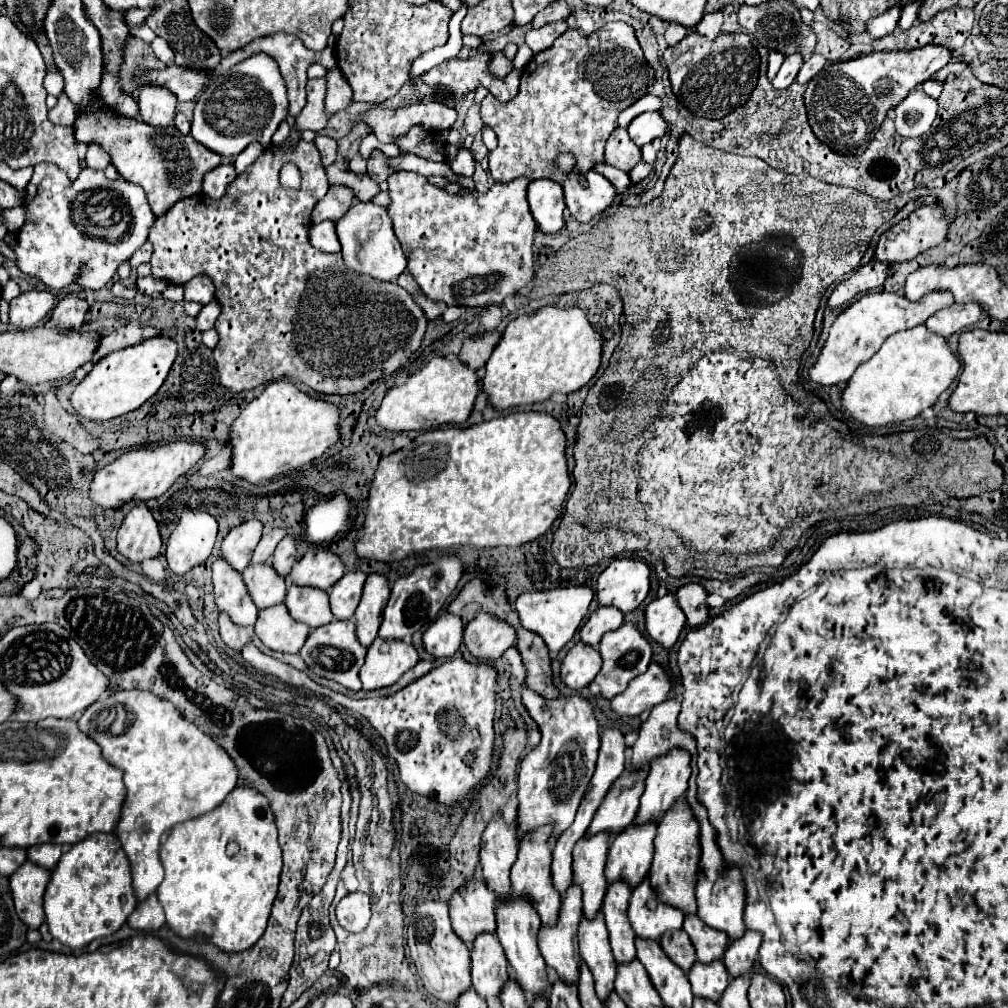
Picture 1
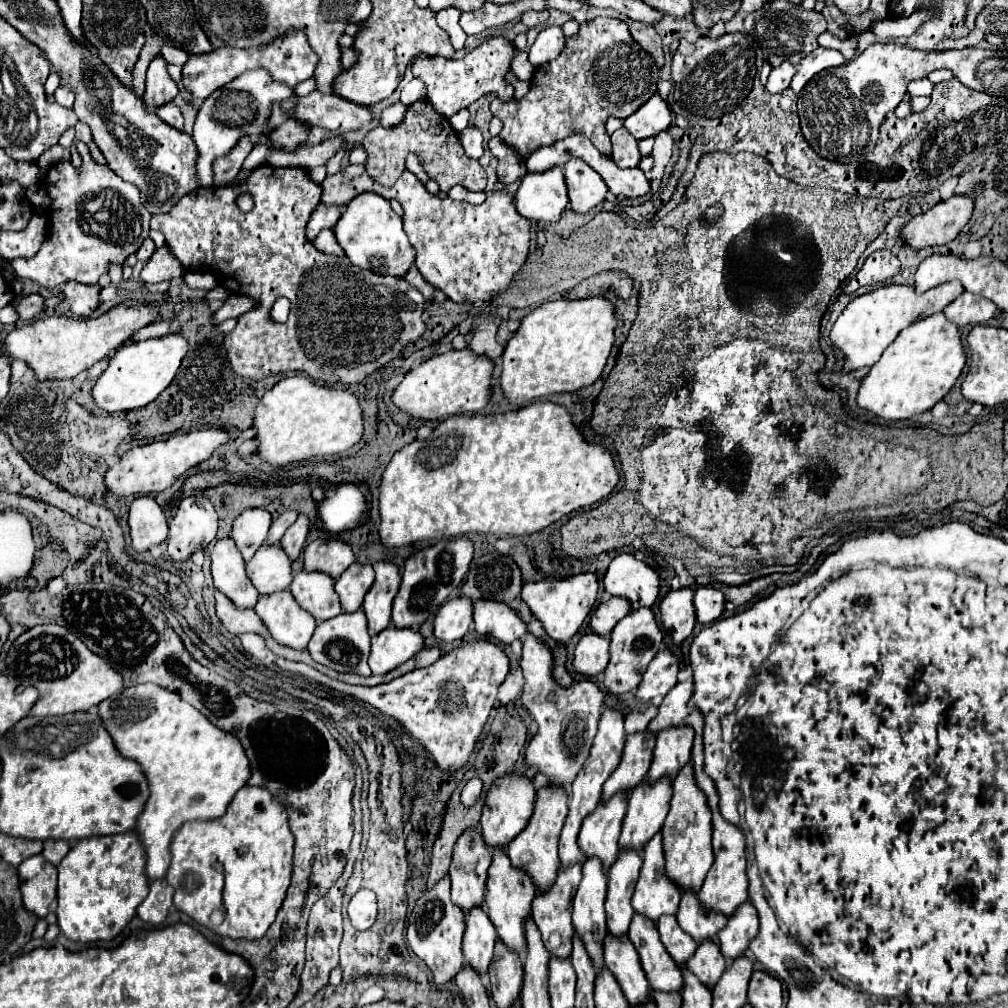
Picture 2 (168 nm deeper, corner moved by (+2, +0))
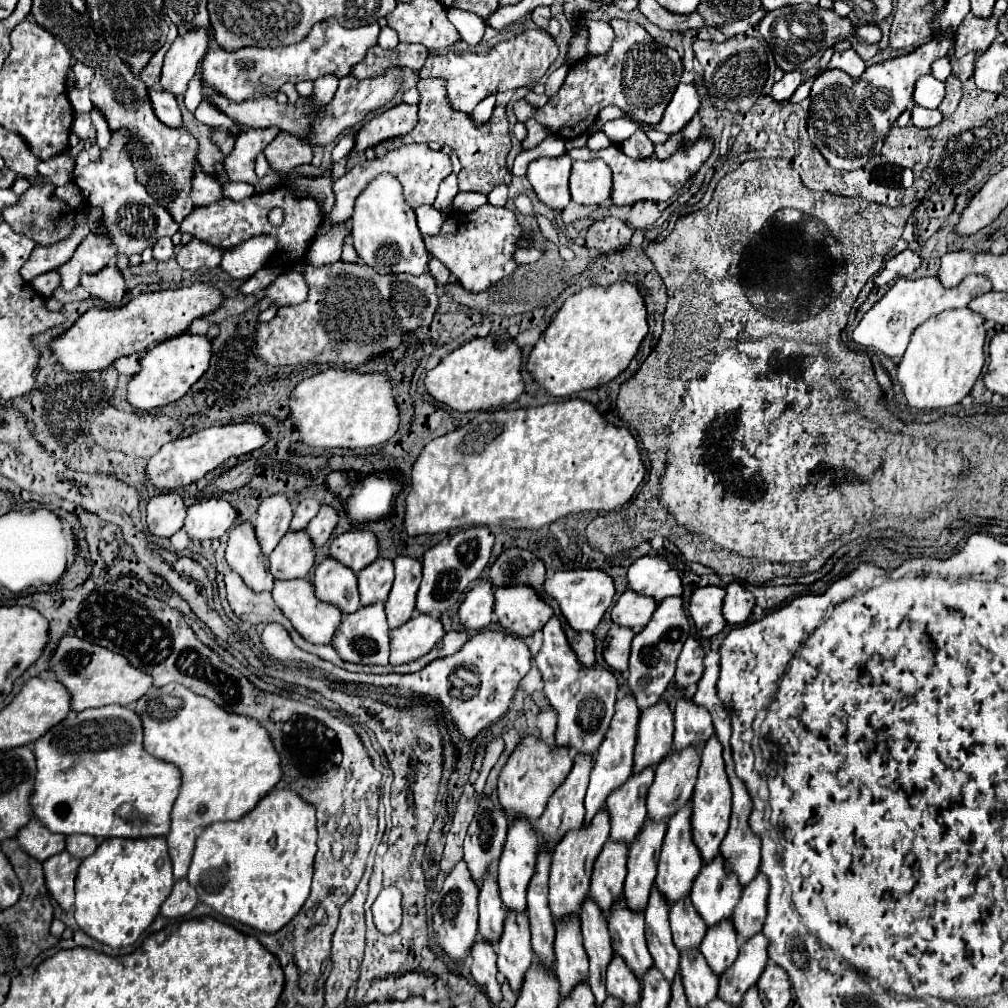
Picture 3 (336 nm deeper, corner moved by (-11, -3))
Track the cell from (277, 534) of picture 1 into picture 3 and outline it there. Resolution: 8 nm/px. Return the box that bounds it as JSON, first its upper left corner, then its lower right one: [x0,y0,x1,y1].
[290,499,320,531]

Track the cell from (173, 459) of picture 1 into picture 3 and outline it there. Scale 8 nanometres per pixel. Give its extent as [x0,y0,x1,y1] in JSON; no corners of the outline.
[146,423,268,489]

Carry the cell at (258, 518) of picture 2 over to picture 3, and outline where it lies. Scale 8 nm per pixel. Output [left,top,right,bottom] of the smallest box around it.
[254,495,292,555]

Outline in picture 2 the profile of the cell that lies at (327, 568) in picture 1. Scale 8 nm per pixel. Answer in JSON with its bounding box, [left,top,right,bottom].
[303,540,355,580]

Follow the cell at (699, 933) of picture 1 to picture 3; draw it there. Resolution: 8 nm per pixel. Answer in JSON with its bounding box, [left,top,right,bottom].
[690,853,742,927]

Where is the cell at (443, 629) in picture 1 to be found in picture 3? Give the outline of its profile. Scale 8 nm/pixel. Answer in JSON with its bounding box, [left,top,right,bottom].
[460,579,494,629]

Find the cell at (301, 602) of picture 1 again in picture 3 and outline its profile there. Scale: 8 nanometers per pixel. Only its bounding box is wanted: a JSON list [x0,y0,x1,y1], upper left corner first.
[312,557,360,615]

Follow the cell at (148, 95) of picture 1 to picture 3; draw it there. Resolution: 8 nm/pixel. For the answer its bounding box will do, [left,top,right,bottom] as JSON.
[162,29,210,97]

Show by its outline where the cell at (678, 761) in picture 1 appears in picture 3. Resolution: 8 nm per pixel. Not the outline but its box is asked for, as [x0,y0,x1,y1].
[674,699,714,749]

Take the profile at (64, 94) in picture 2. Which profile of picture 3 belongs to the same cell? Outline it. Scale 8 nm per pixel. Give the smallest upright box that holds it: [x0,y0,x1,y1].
[74,63,92,89]

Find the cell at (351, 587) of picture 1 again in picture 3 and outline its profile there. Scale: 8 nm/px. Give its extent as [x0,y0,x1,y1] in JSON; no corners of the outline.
[358,557,394,605]

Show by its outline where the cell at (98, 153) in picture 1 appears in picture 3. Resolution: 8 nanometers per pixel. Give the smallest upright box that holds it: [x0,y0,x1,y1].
[72,113,92,141]

